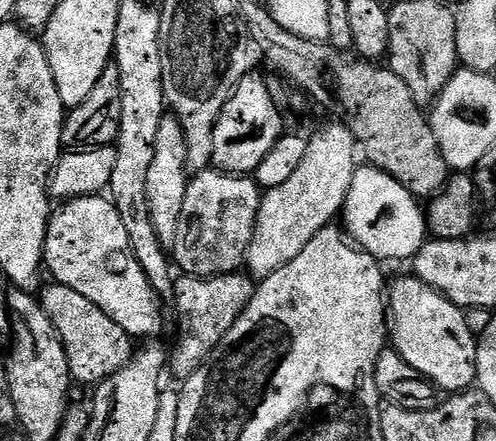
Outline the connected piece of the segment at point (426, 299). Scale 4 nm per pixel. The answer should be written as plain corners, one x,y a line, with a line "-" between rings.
407,273
404,279
390,284
389,294
386,296
387,304
387,330
389,343
398,353
400,360
412,367
416,376
429,379
436,388
443,393
462,393
476,382
475,349
477,339
466,325
465,314
447,299
441,297
431,287
425,286
414,274

